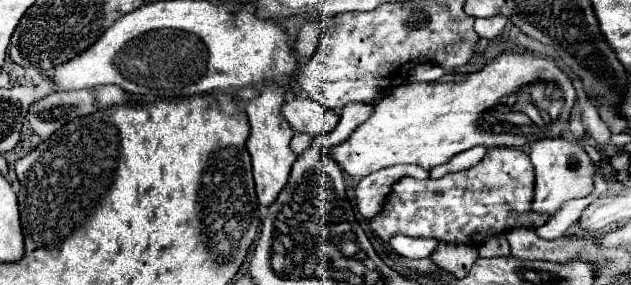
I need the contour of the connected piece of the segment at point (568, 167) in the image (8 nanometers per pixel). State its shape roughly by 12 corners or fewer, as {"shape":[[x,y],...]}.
{"shape":[[538,140],[534,212],[592,194],[598,166],[580,142]]}

